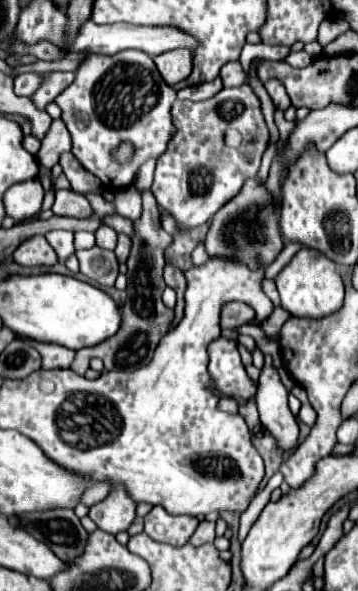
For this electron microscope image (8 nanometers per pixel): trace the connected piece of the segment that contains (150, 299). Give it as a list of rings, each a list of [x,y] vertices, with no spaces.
[[[149,189],[141,191],[143,199],[143,215],[139,221],[135,221],[135,235],[131,237],[133,249],[127,261],[127,301],[121,307],[121,327],[119,331],[87,349],[77,351],[75,361],[71,363],[71,369],[77,373],[85,373],[89,369],[89,359],[99,357],[105,363],[105,371],[135,371],[143,365],[147,365],[153,357],[153,351],[159,343],[159,339],[169,331],[173,321],[173,309],[167,309],[161,301],[161,293],[165,289],[163,281],[163,267],[165,259],[163,253],[171,245],[173,237],[163,231],[161,227],[161,213],[159,205]]]

